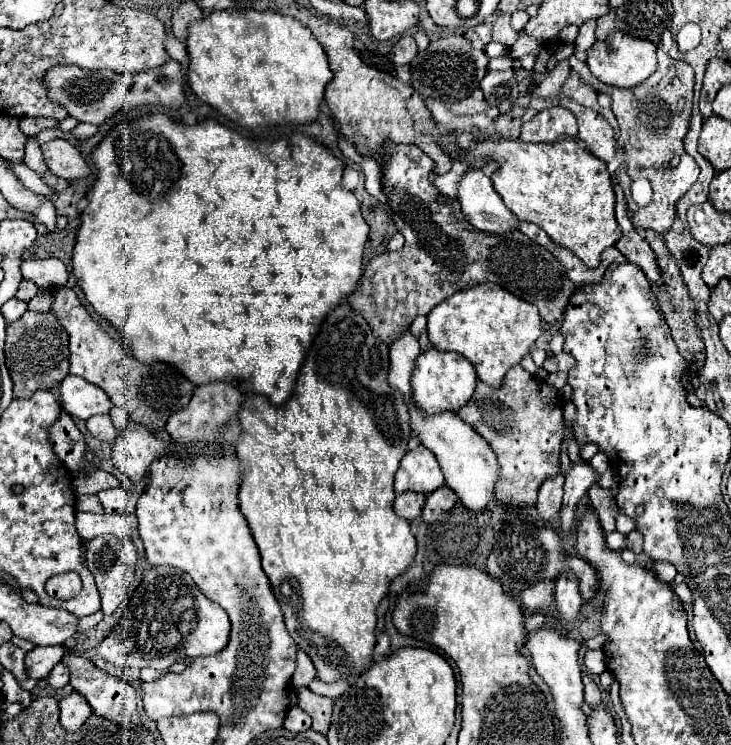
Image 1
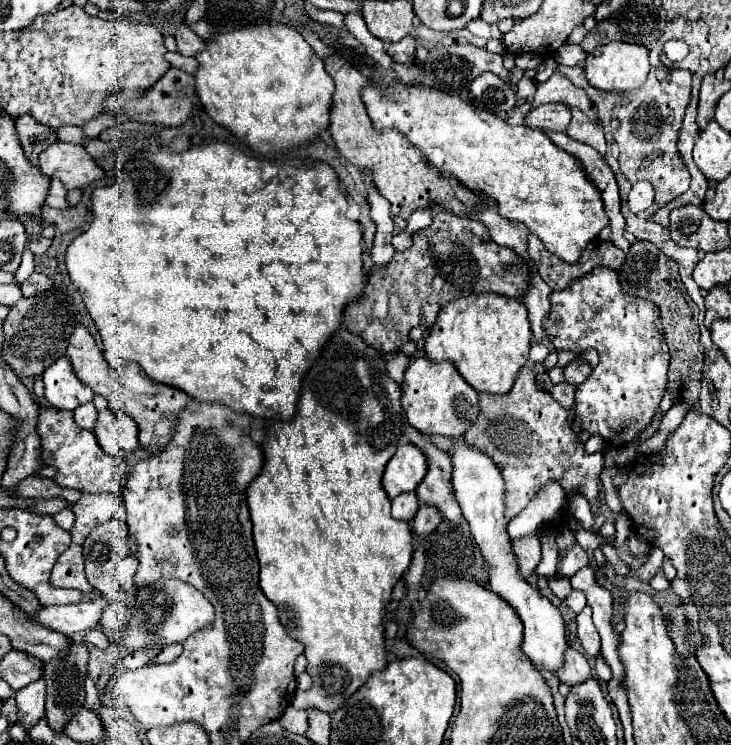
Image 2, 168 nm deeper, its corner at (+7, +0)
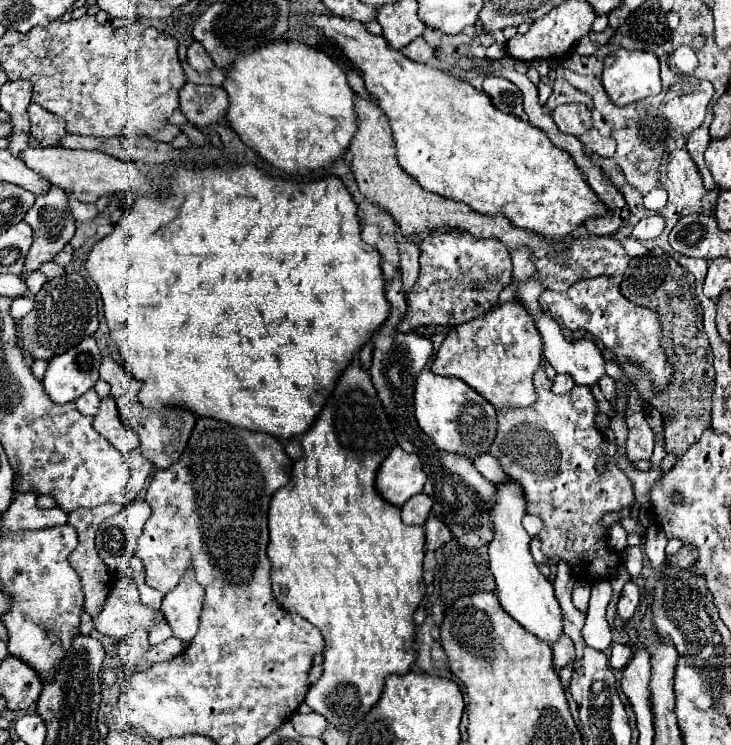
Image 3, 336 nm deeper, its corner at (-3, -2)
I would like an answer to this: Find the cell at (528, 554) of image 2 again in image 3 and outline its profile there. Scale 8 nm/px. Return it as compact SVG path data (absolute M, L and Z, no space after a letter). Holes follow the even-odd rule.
M540 365L540 367L536 369L536 373L534 373L534 387L536 387L536 395L538 395L538 399L536 399L536 403L534 403L534 405L530 405L530 407L526 407L526 409L508 409L508 407L498 409L498 413L496 413L496 419L498 419L498 433L496 433L494 443L492 443L492 447L490 447L490 455L492 455L492 457L496 457L496 459L500 461L500 465L502 465L502 469L504 469L504 473L506 473L510 479L514 479L516 483L520 483L520 487L524 489L524 497L526 497L526 511L528 511L528 513L536 513L536 515L544 521L544 527L542 527L542 531L538 533L542 553L547 557L558 555L562 561L566 561L566 563L574 569L574 575L576 575L576 577L580 577L580 579L586 579L586 581L588 581L588 579L602 579L602 577L608 577L608 575L610 575L610 569L614 569L614 567L618 565L618 555L616 555L616 551L608 549L608 545L606 545L608 529L604 529L604 527L602 527L600 519L602 519L602 515L604 515L604 513L620 511L620 509L624 509L624 507L630 507L630 505L632 505L632 501L634 501L632 485L630 485L630 481L626 479L626 475L616 467L616 461L614 461L616 445L614 445L614 443L612 443L612 445L608 445L608 443L604 441L602 433L594 427L596 401L594 401L594 397L592 397L592 393L590 393L590 387L586 387L586 385L576 385L570 393L556 395L556 393L552 393L552 381L546 377L546 373L544 373L542 365ZM600 457L606 457L606 459L608 459L608 463L606 463L606 471L602 471L602 473L598 473L598 471L596 471L596 463L598 463L598 459L600 459Z

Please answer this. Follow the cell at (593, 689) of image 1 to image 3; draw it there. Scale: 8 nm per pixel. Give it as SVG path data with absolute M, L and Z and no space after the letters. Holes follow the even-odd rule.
M568 635L560 637L560 643L552 645L552 653L554 653L554 667L556 671L564 669L564 667L574 667L576 663L576 655L574 655L574 643Z

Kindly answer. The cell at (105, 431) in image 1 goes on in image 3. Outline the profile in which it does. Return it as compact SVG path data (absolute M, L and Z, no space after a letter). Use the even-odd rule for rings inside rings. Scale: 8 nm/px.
M94 389L88 391L88 395L82 395L80 399L76 399L76 409L78 409L82 415L96 417L98 407L100 407L100 399L98 399L98 395L96 395Z

